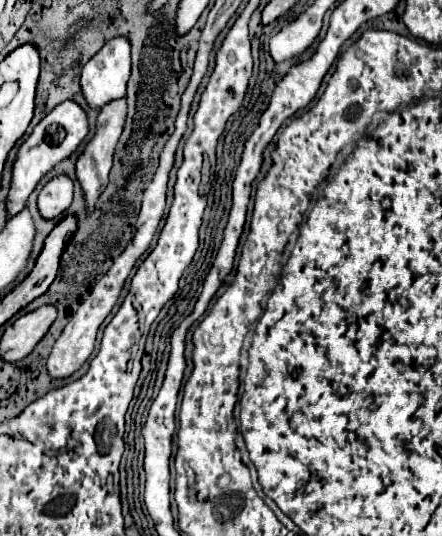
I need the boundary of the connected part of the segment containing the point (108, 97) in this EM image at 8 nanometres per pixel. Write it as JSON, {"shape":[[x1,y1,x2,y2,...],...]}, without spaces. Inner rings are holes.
{"shape":[[127,36,109,40,81,72,81,90,93,108,125,96,125,86,131,76,131,44]]}

